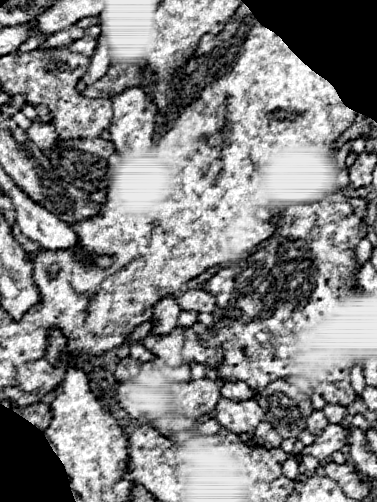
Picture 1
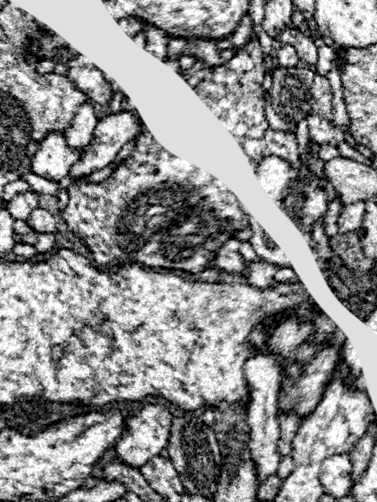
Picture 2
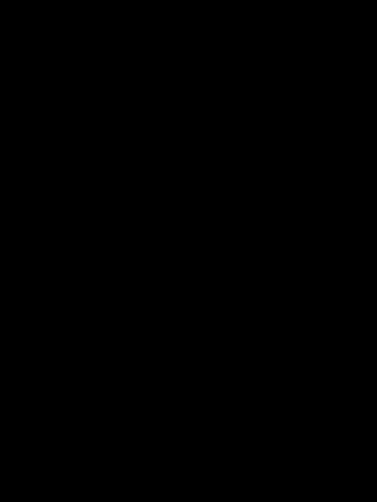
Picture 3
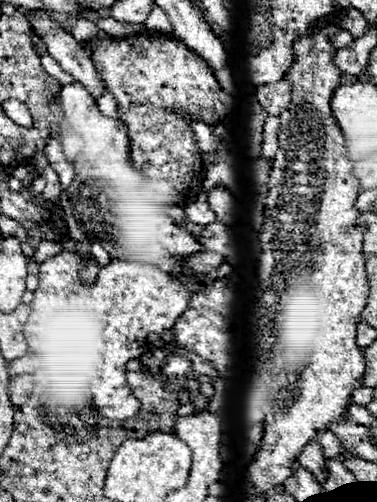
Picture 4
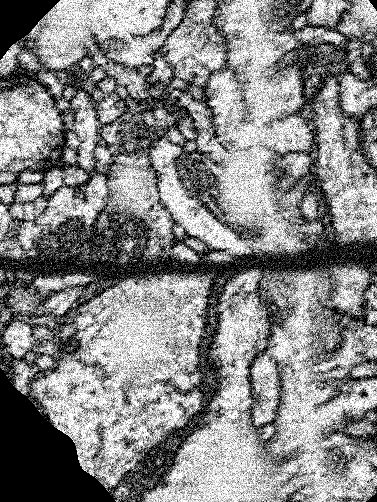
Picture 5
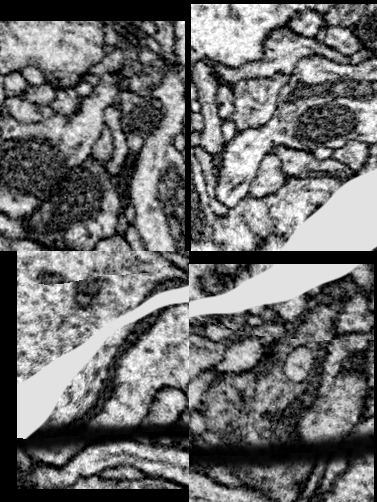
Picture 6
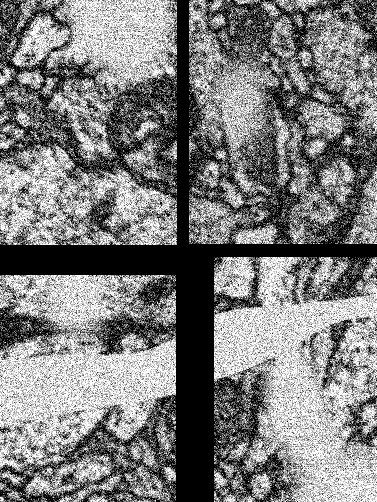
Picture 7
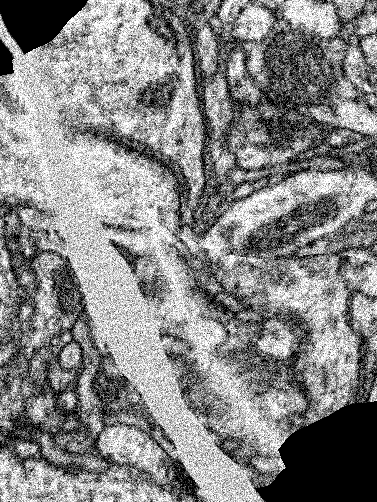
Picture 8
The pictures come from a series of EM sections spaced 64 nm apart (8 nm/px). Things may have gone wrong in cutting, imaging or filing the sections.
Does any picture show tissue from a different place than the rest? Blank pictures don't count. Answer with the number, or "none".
4

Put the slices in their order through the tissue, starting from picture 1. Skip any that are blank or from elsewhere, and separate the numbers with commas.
1, 2, 7, 5, 6, 8

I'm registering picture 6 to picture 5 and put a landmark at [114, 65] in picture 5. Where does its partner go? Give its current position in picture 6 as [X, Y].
[174, 53]

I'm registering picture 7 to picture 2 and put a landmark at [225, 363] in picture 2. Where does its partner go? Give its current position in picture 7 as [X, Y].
[241, 276]

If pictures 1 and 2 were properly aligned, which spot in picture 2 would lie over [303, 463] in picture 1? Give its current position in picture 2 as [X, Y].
[321, 52]

